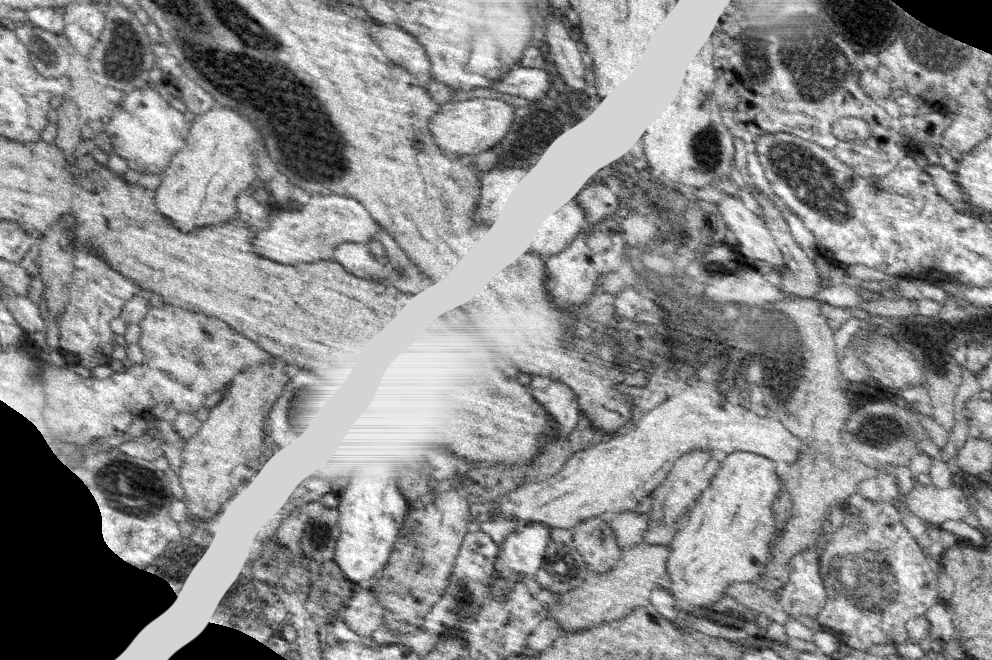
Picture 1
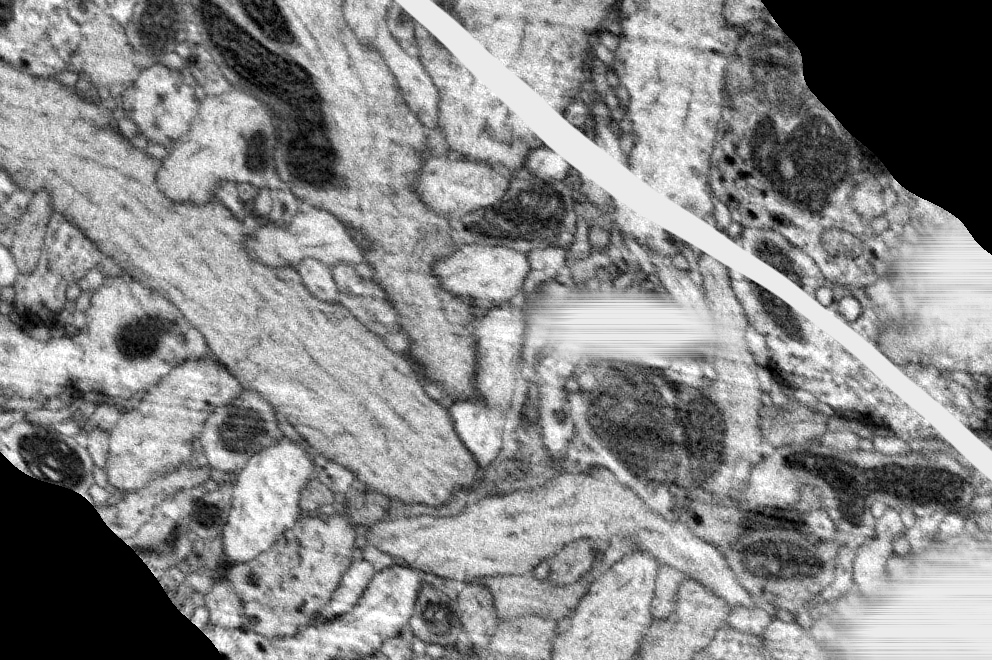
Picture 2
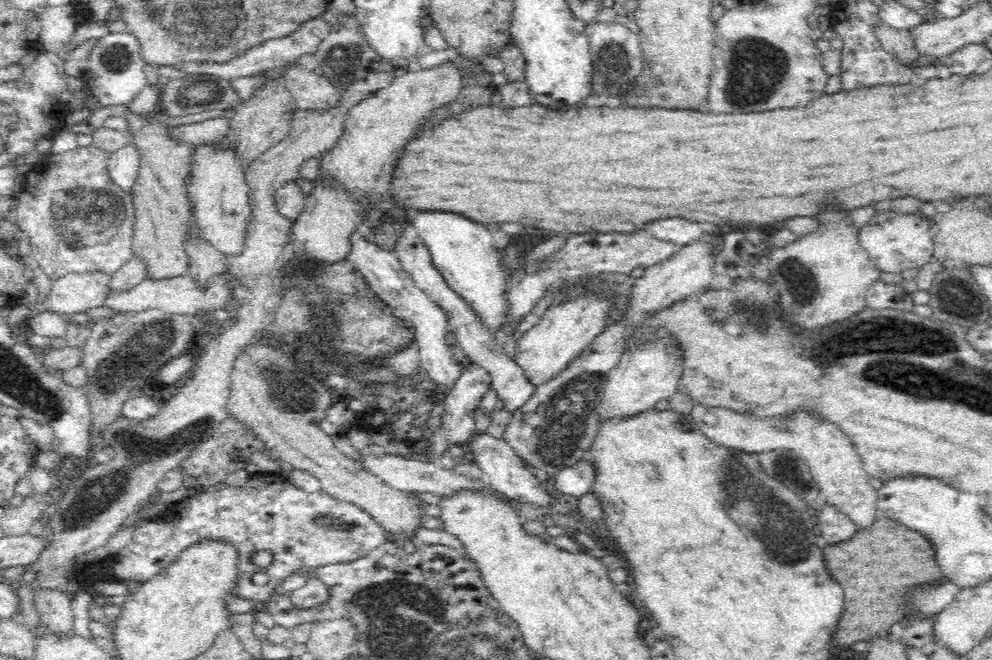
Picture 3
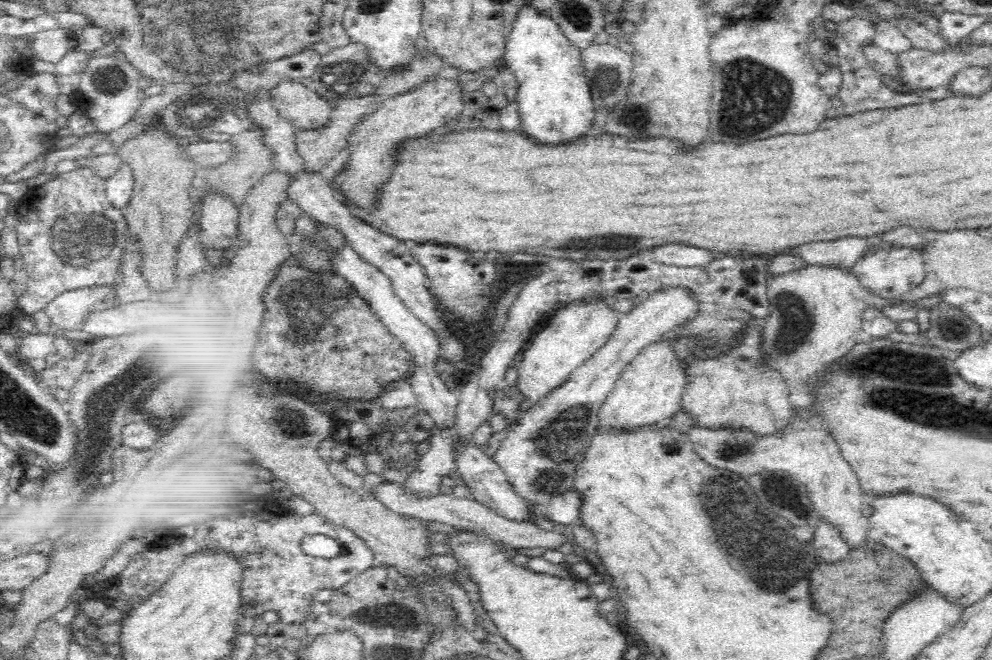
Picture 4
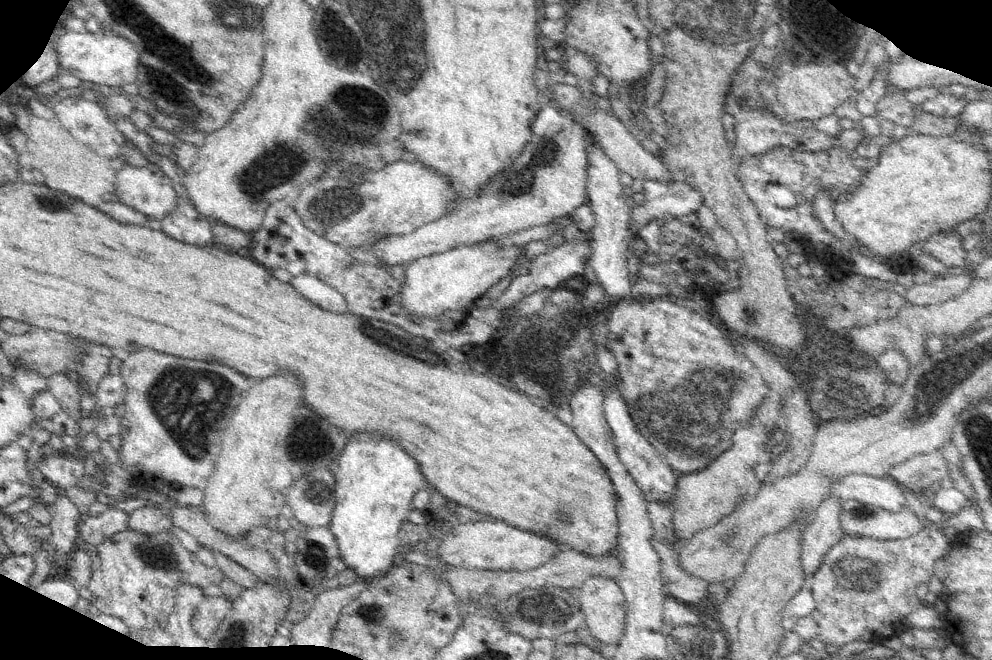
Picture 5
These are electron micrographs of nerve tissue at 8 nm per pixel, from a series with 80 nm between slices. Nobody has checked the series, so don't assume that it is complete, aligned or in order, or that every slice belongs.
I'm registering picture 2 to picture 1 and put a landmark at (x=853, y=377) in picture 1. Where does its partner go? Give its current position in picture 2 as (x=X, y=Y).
(x=767, y=497)

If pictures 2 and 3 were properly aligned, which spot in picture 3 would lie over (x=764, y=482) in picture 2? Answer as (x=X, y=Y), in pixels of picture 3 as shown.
(x=205, y=392)

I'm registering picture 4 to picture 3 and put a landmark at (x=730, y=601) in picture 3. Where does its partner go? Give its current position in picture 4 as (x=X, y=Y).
(x=723, y=627)

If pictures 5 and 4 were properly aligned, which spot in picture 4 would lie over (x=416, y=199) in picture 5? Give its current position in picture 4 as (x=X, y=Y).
(x=644, y=382)

